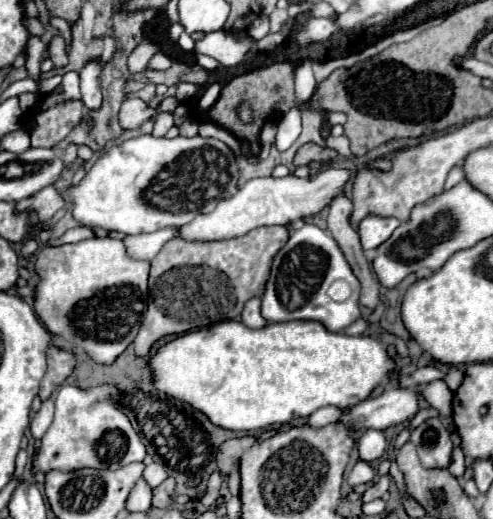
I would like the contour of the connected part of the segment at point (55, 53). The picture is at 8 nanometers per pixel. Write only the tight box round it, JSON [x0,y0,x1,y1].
[47,36,65,68]

